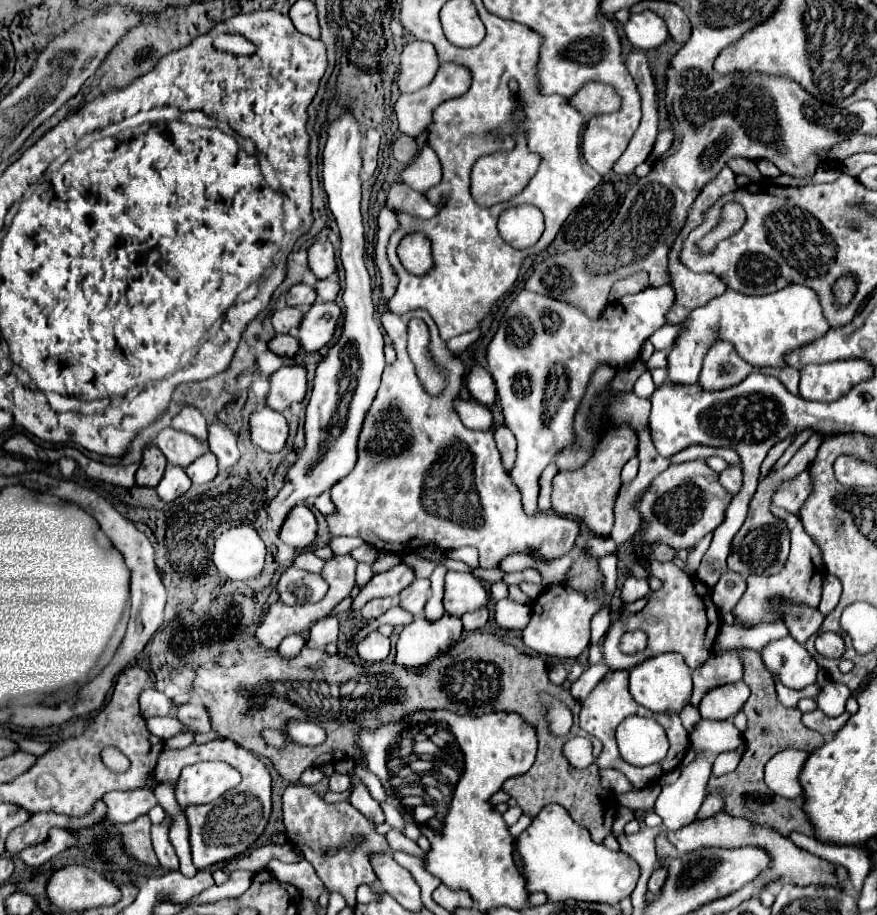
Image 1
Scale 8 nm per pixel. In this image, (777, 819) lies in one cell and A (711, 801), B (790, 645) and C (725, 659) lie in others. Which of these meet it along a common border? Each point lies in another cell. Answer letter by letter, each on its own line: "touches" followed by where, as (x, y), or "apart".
A: touches (719, 796)
B: touches (766, 668)
C: touches (741, 663)

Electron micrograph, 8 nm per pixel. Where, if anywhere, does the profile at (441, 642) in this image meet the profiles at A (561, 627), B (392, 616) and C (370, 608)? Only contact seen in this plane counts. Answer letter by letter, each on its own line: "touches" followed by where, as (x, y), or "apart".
A: apart
B: touches (408, 624)
C: apart

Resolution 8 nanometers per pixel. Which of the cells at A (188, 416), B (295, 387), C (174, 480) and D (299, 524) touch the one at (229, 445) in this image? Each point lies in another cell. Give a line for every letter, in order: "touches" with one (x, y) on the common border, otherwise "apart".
A: touches (207, 431)
B: apart
C: apart
D: apart

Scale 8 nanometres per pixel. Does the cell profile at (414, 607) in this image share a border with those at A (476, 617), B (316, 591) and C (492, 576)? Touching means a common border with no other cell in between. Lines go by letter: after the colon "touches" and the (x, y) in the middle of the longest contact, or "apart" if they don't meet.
A: apart
B: apart
C: apart

